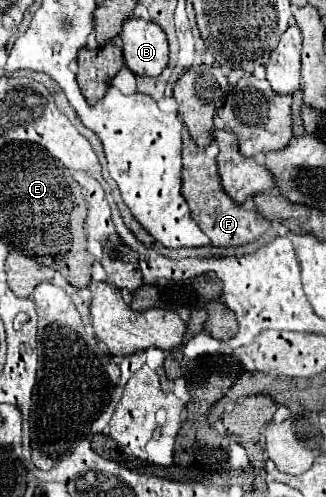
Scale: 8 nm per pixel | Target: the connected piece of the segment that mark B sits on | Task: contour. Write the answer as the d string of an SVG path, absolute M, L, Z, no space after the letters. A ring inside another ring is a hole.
M128 18L122 26L124 64L136 76L158 76L168 64L168 42L164 30L142 18Z

